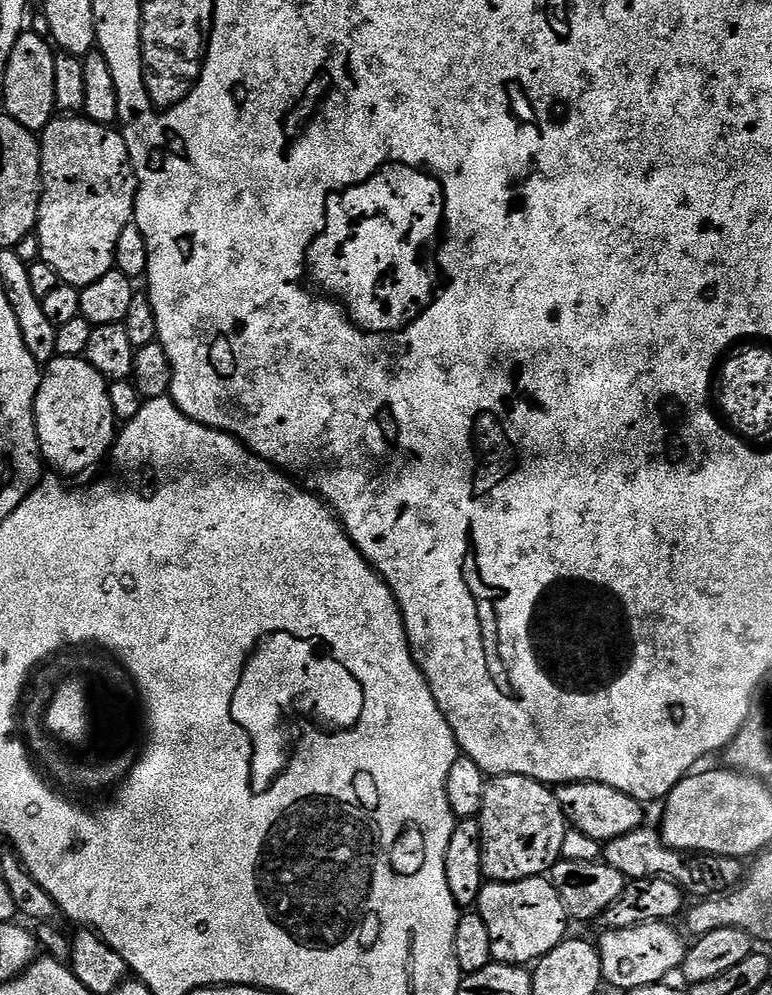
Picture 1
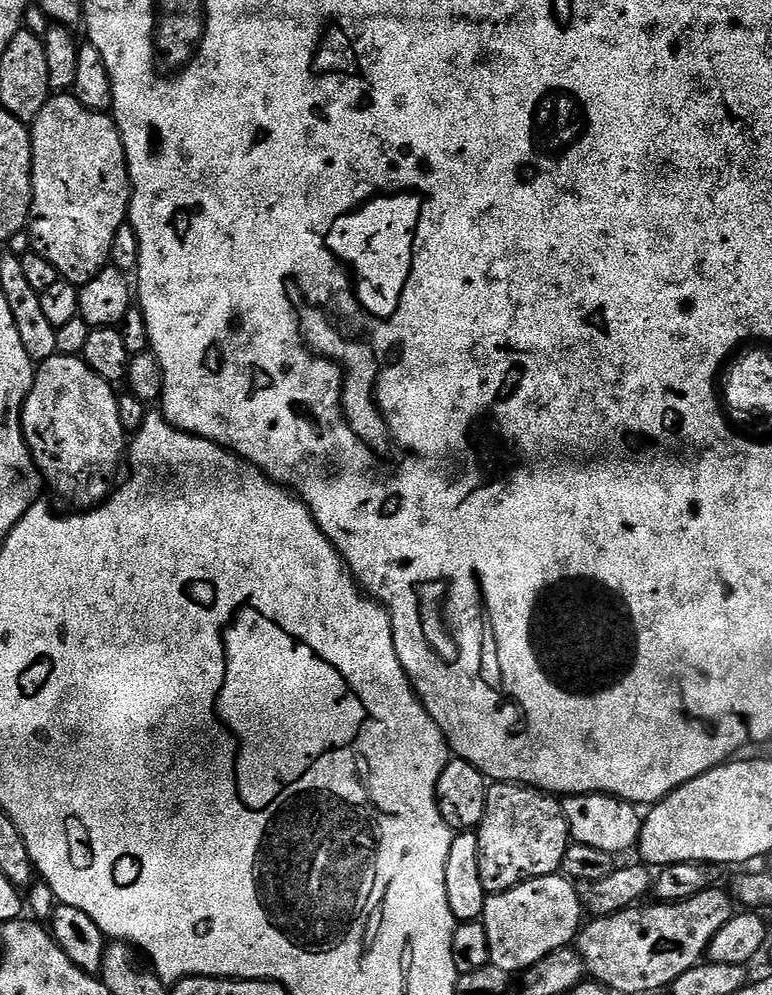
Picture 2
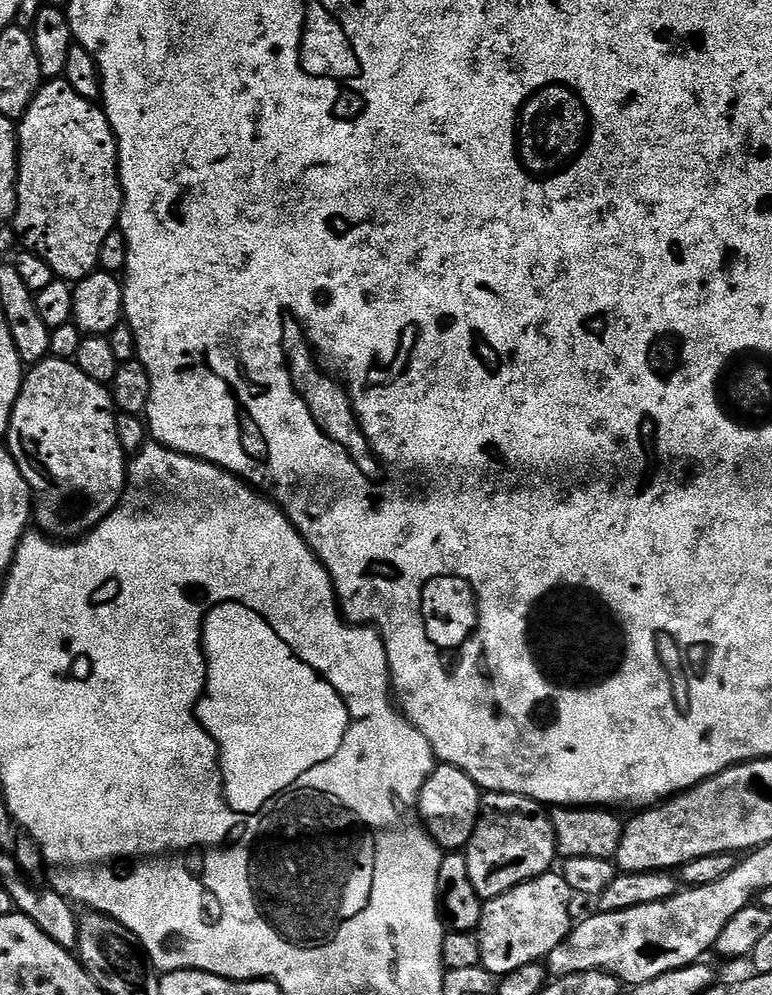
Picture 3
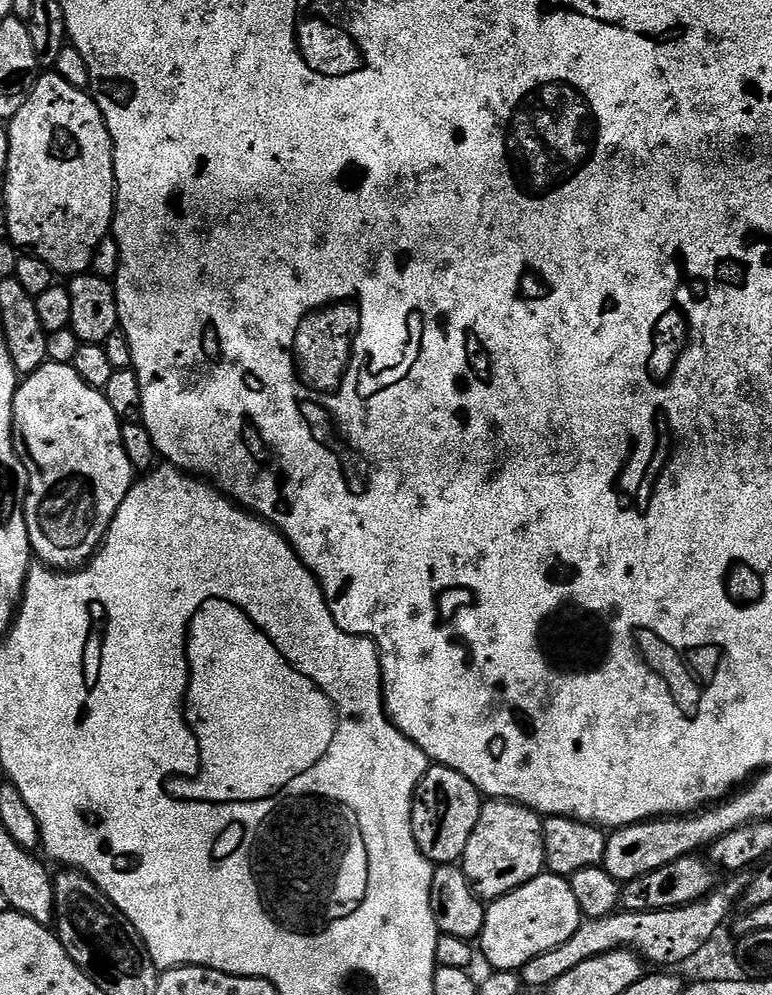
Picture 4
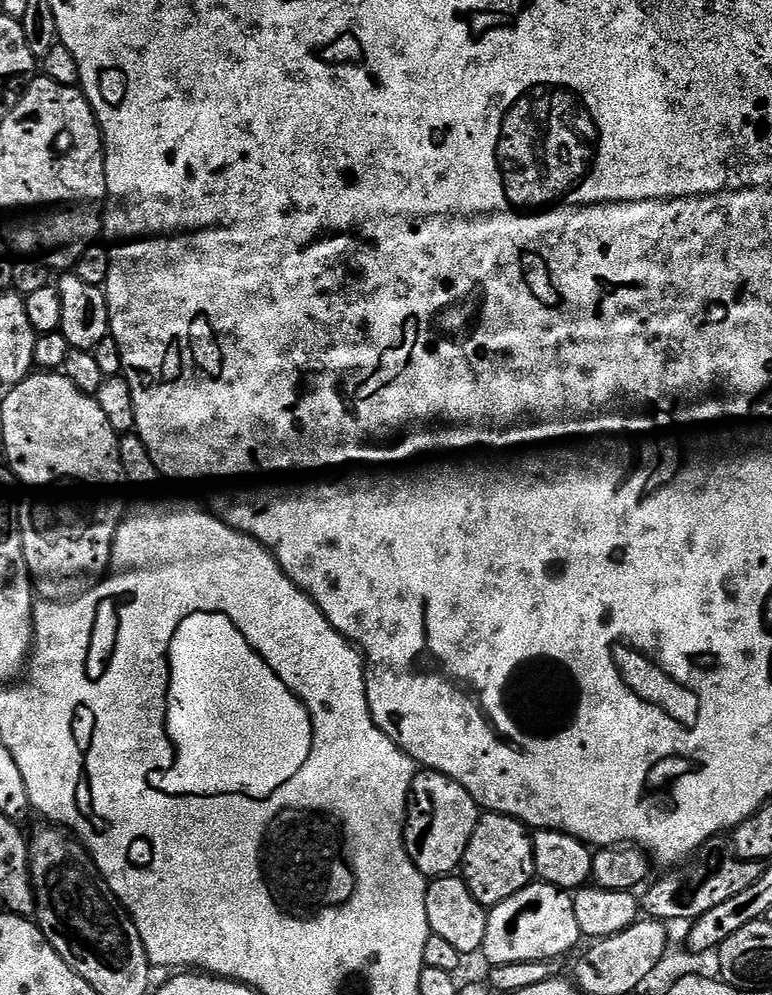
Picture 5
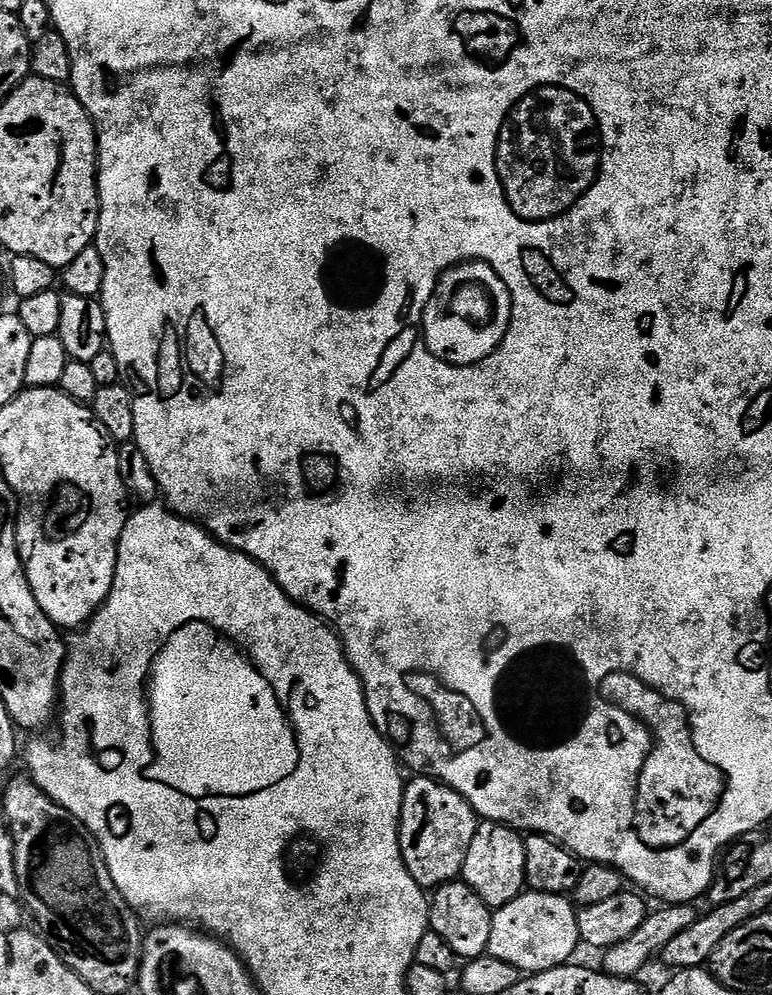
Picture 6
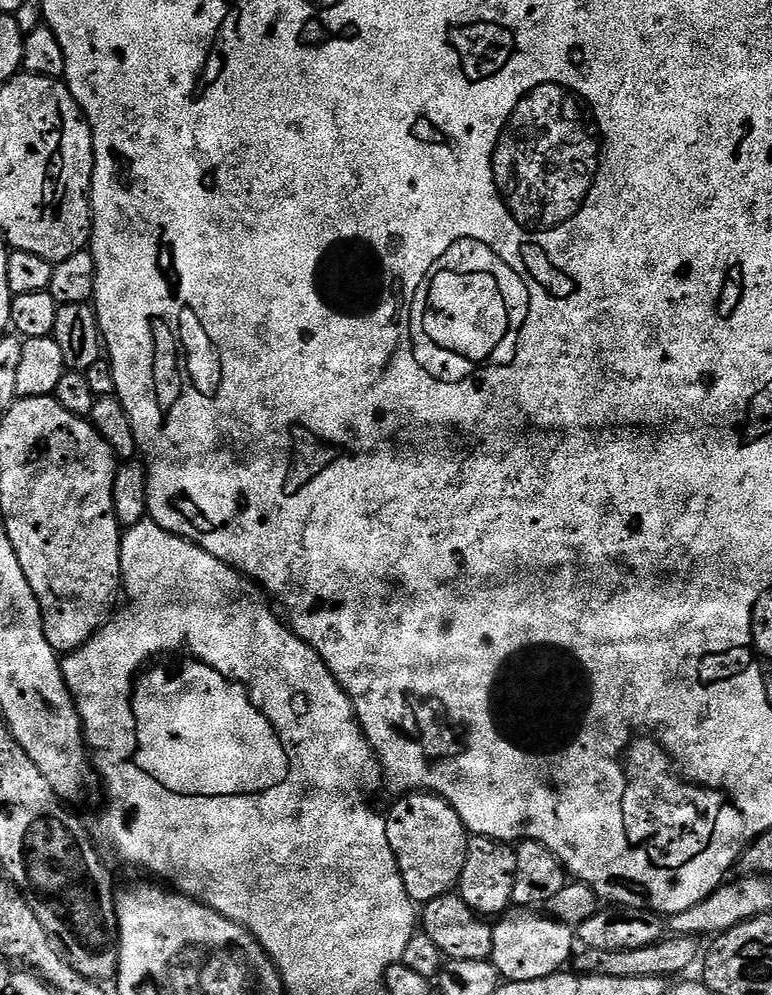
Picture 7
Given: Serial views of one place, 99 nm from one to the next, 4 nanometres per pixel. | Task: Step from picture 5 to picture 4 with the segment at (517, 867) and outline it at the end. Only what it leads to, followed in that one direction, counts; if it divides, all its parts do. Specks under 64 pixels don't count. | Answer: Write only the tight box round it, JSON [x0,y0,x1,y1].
[462,800,545,902]

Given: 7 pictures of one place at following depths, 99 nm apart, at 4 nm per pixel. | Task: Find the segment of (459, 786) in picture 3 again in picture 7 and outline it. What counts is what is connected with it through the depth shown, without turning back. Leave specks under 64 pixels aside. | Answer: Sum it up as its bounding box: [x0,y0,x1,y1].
[386,790,470,906]

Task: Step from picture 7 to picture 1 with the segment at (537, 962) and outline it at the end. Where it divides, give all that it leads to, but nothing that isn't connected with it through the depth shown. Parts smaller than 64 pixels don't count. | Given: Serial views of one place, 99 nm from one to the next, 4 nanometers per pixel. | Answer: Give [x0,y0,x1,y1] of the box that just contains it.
[478,876,570,965]

